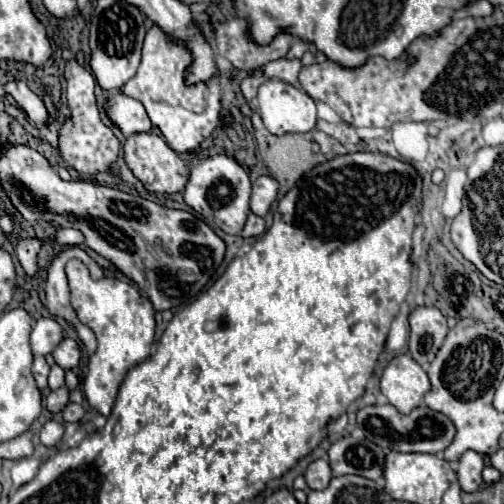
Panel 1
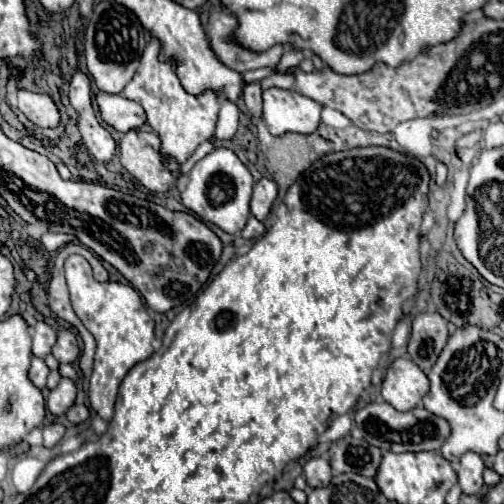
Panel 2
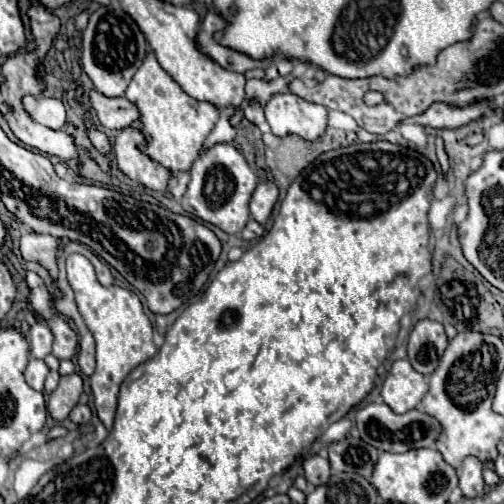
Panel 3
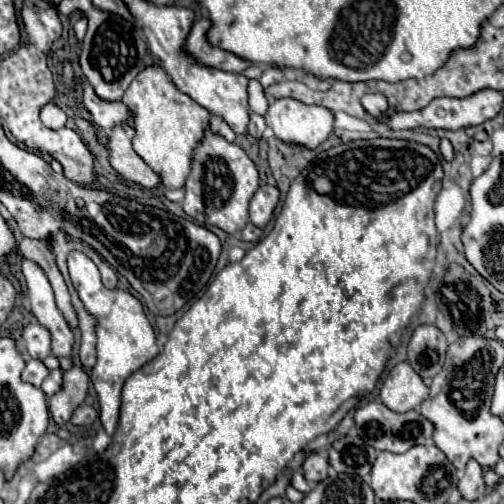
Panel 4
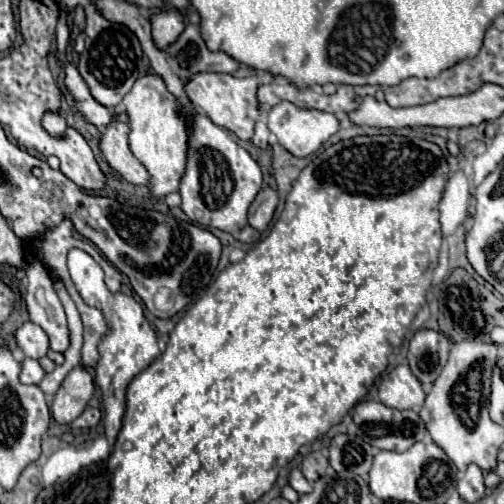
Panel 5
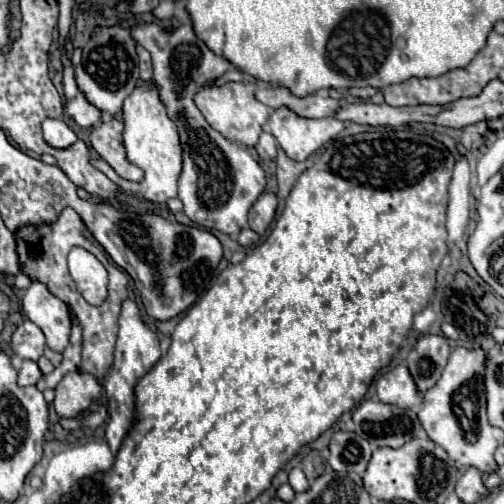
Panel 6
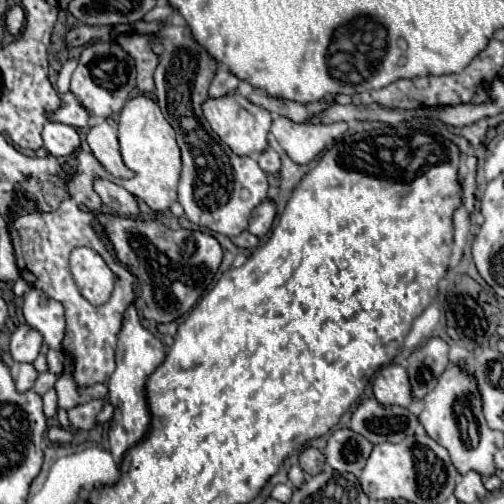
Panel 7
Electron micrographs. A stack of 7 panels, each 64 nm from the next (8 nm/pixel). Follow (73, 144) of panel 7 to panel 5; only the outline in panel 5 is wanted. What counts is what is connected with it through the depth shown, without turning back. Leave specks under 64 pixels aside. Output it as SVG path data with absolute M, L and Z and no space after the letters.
M46 112L44 118L42 118L42 126L44 130L54 136L54 138L64 138L66 136L66 120L60 116L60 114L54 114L54 112Z

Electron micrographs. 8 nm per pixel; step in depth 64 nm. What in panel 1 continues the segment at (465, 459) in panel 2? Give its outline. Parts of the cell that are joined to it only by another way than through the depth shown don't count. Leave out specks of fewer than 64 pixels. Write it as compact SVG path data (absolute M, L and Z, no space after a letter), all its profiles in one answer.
M464 452L458 462L458 482L464 492L476 492L482 486L482 468L484 460L478 452Z

